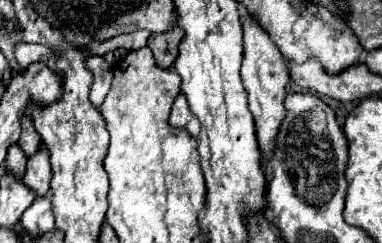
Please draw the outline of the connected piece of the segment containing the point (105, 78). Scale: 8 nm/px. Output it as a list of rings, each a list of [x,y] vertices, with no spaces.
[[[89,57],[85,61],[87,69],[91,71],[93,75],[93,85],[91,85],[91,103],[99,109],[105,95],[109,93],[111,89],[111,79],[113,79],[113,71],[111,71],[111,65],[103,59],[103,57]]]

